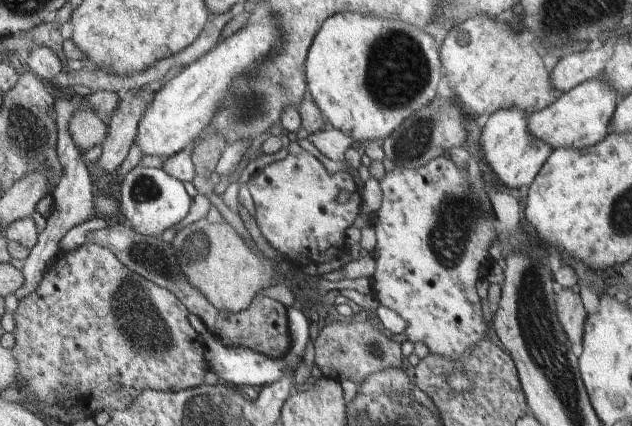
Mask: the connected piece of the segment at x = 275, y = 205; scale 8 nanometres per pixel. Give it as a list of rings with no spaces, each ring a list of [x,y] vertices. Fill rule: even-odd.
[[[293,139],[286,158],[268,165],[262,174],[250,178],[246,185],[254,200],[256,214],[253,216],[264,239],[291,262],[296,261],[295,256],[300,254],[309,259],[310,263],[328,266],[334,257],[340,258],[346,252],[345,231],[356,221],[362,205],[359,187],[348,172],[340,171],[330,175],[313,154]]]

